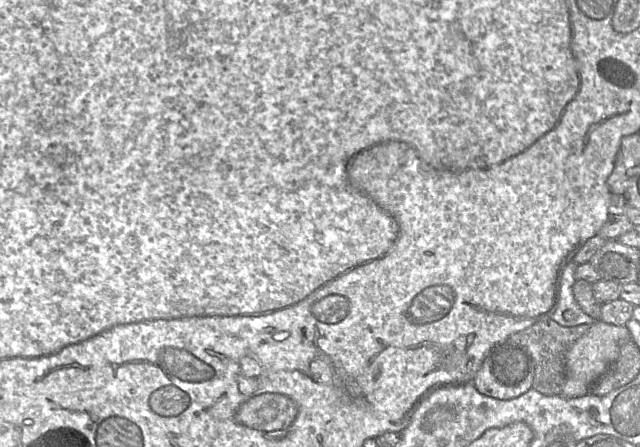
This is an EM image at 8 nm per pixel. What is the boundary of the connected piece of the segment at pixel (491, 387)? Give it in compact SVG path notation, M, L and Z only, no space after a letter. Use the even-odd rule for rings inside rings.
M508 337L495 345L485 357L473 384L483 395L501 400L517 398L532 388L534 362L527 349Z

